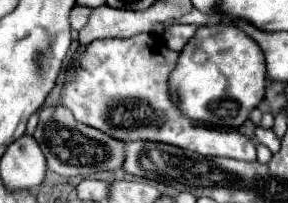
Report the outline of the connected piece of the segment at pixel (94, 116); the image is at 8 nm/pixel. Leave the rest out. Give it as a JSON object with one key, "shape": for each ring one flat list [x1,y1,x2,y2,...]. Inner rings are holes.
{"shape":[[147,33,129,37,129,39,93,41,79,61,79,71,73,79,73,89,67,85,69,81,63,71,57,79,57,85,45,99,45,105,63,103,73,111,73,115,79,123,85,123,115,139,121,139,121,141,137,141,137,139,159,141,159,143,169,143,169,145,175,145,181,149,189,149,193,153,201,153,203,157,231,157,231,159,241,159,241,161,255,161,257,159,255,145,249,137,245,137,237,131,217,131,217,129,205,129,199,125,191,125,191,121,179,113,179,109,175,107,175,103,169,99,169,93,167,93,167,77,173,71,177,57,179,55,175,51,165,47,161,37,147,35]]}

